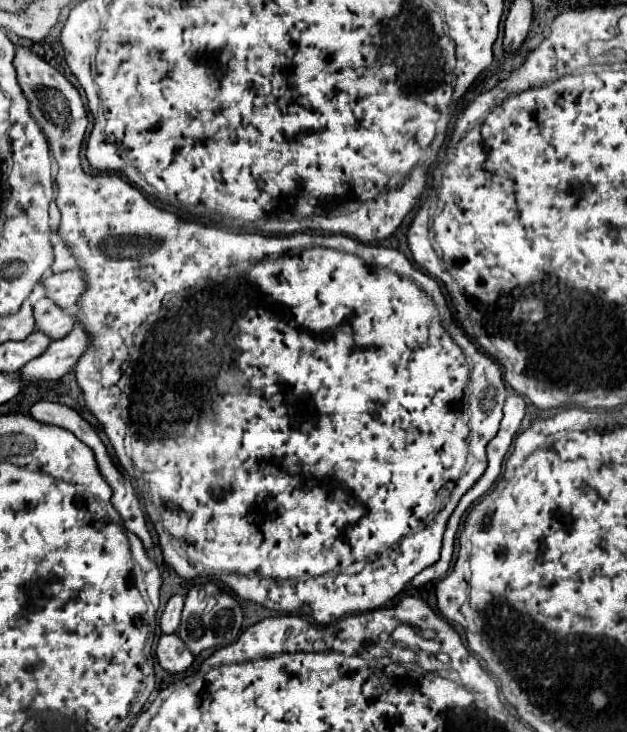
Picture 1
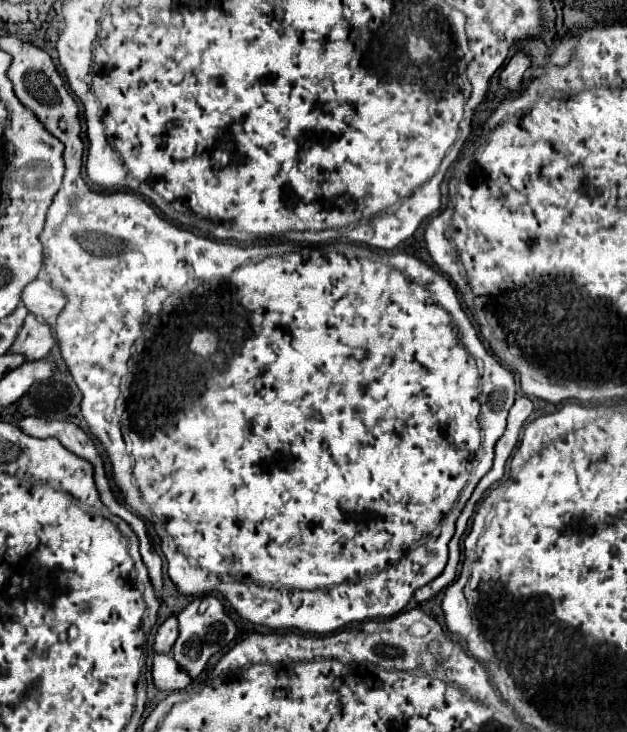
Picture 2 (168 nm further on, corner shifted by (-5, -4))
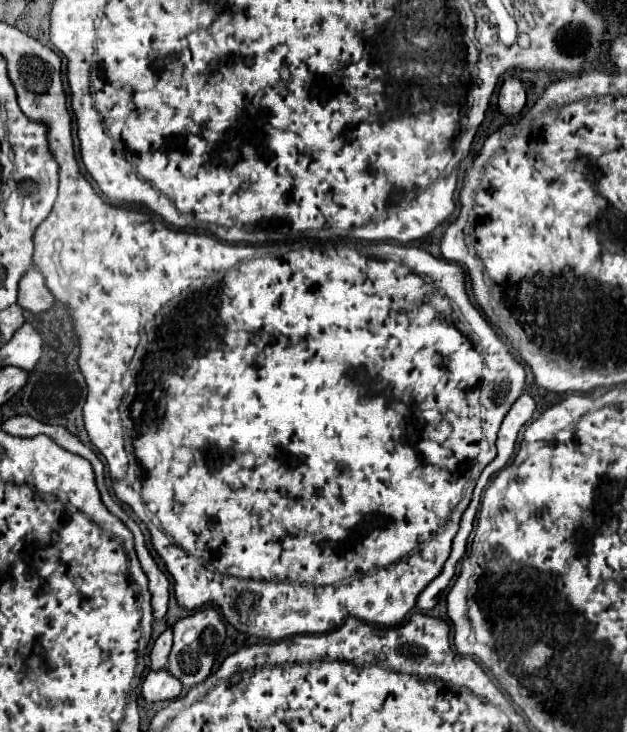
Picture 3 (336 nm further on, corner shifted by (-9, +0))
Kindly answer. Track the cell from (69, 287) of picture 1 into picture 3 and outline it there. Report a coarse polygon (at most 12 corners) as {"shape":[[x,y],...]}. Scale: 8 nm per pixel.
{"shape":[[36,268],[20,282],[18,304],[34,314],[54,306]]}

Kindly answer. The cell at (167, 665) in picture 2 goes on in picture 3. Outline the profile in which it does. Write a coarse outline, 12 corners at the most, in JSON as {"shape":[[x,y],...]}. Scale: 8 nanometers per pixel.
{"shape":[[166,668],[150,670],[142,696],[148,702],[174,700],[182,684]]}

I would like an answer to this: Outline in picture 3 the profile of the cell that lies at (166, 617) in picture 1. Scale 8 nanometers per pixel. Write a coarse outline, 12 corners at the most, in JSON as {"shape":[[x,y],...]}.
{"shape":[[172,628],[152,646],[150,668],[166,668],[172,650]]}

